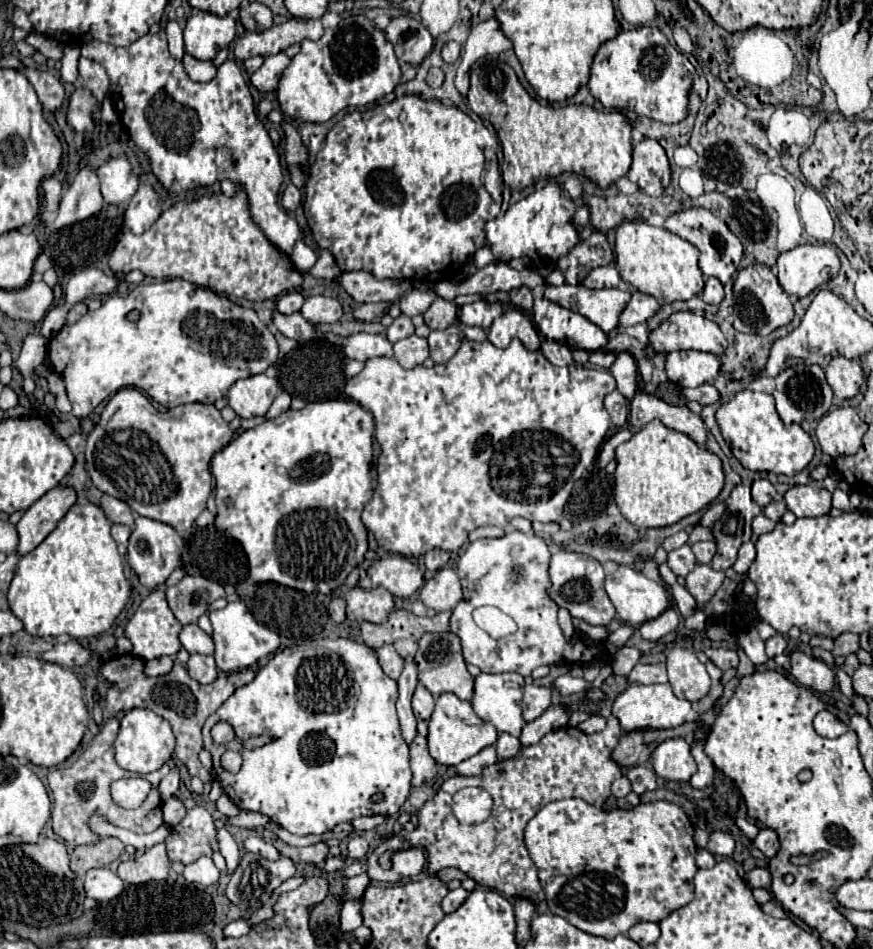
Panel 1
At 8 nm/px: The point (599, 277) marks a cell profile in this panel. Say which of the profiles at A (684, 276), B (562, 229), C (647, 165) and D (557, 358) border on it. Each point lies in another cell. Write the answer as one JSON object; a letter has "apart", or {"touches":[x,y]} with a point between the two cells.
{"A":{"touches":[617,270]},"B":"apart","C":"apart","D":"apart"}

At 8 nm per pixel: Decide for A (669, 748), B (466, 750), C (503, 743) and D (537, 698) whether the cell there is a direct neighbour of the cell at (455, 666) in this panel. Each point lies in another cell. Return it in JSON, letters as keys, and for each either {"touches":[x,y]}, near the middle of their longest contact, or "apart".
{"A":"apart","B":{"touches":[455,695]},"C":"apart","D":"apart"}

